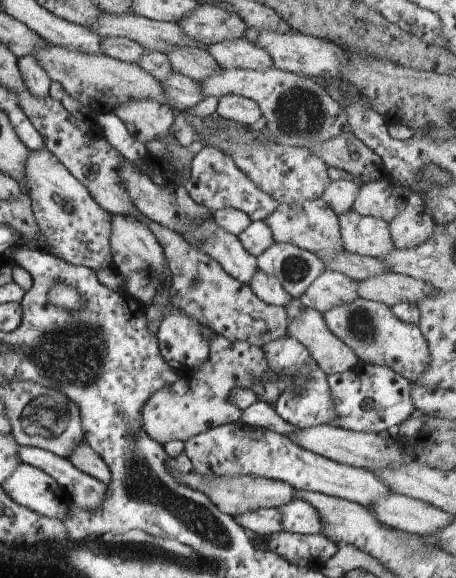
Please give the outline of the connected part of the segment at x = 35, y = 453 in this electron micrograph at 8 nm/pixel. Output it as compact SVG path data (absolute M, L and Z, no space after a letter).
M22 446L17 453L21 464L44 471L65 492L72 505L92 510L107 498L107 486L98 479L79 471L69 459L63 459L39 448Z

